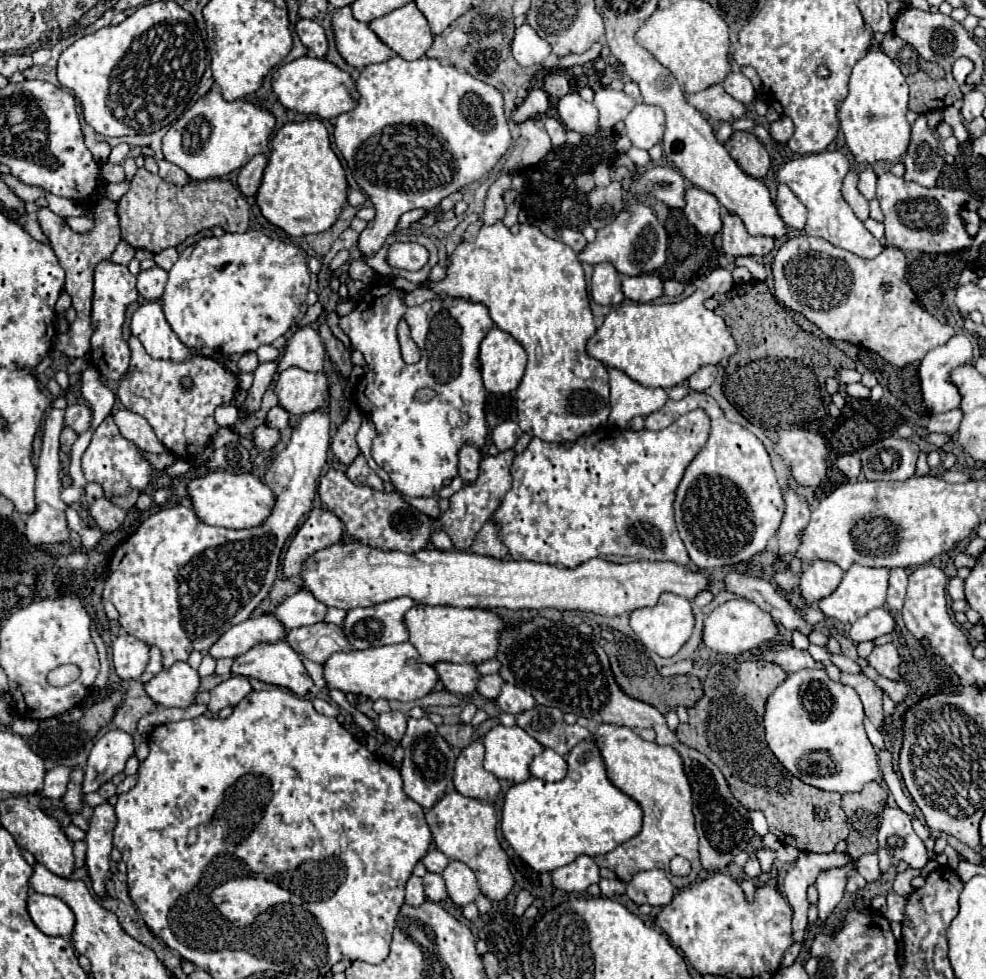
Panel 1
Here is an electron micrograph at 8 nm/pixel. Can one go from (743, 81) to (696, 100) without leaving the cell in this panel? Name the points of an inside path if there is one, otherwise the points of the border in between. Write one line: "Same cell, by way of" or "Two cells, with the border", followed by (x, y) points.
Two cells, with the border (721, 83), (721, 86), (723, 86), (727, 94), (730, 94), (733, 98), (735, 98), (735, 100), (742, 102), (748, 108)

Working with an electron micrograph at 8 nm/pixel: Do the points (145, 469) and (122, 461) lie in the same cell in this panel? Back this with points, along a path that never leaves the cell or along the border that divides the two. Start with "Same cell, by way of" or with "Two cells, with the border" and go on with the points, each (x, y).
Same cell, by way of (133, 469)

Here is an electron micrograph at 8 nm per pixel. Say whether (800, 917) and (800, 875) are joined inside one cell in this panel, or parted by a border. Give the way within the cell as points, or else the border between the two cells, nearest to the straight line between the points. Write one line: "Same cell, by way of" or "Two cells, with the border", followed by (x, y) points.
Same cell, by way of (798, 896)

